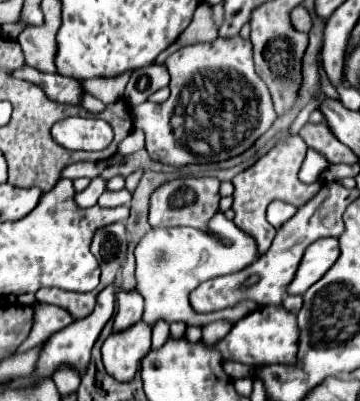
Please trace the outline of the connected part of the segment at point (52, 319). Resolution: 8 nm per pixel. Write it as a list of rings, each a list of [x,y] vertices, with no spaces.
[[[35,303],[33,305],[33,329],[29,337],[19,345],[19,351],[31,349],[39,343],[43,343],[51,333],[63,329],[65,325],[73,323],[75,319],[57,305],[47,305],[47,303]]]

